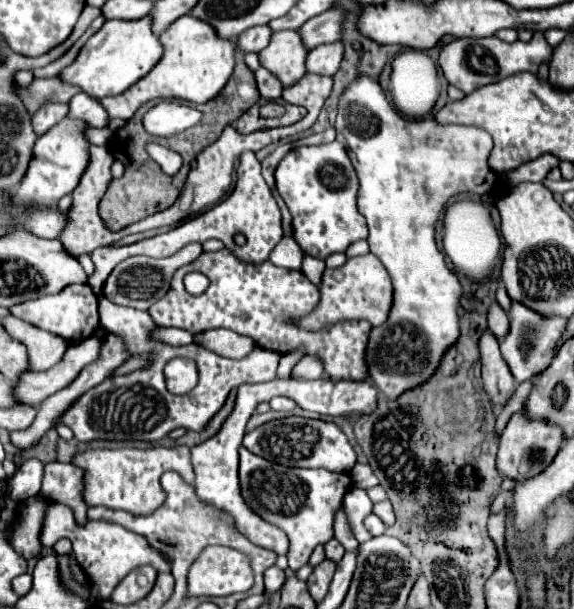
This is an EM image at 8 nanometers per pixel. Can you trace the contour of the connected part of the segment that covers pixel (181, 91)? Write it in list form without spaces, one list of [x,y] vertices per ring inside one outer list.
[[[181,16],[175,20],[169,30],[161,34],[161,42],[165,46],[165,54],[147,76],[127,88],[123,94],[101,100],[109,112],[109,118],[129,120],[139,110],[139,106],[155,98],[181,98],[195,104],[209,102],[229,80],[235,66],[235,56],[239,54],[235,40],[221,38],[213,26],[207,26],[207,22],[201,22],[201,18],[193,16]]]

